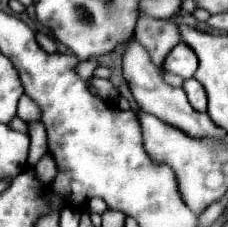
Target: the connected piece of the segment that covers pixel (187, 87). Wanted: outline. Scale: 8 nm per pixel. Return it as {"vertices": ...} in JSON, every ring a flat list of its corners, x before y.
{"vertices":[[186,79,184,81,184,91,188,95,190,105,196,111,206,111,206,91,204,91,204,87,196,79]]}

